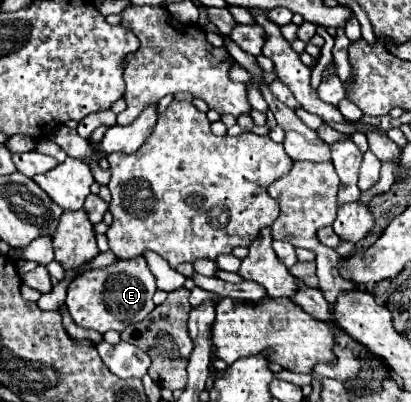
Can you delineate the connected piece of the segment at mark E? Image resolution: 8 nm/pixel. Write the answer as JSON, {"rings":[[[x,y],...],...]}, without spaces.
{"rings":[[[136,257],[130,261],[118,259],[110,267],[90,269],[78,275],[68,287],[66,307],[78,327],[94,329],[98,333],[106,333],[110,329],[122,333],[130,323],[142,321],[152,311],[154,291],[156,291],[156,279],[150,273],[144,257]]]}

